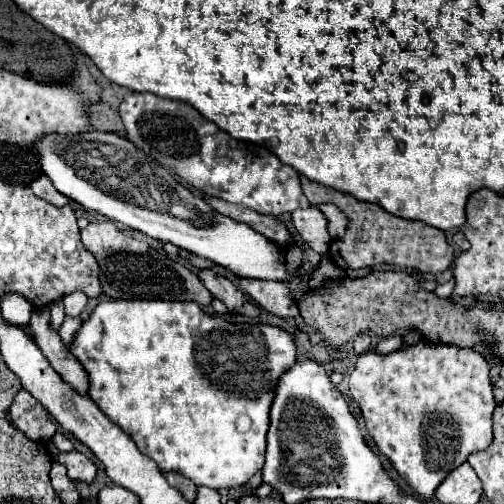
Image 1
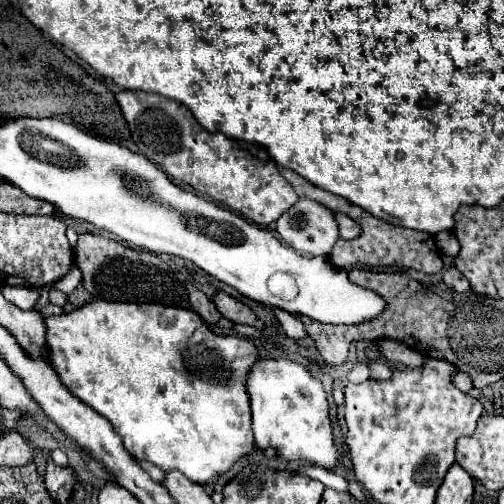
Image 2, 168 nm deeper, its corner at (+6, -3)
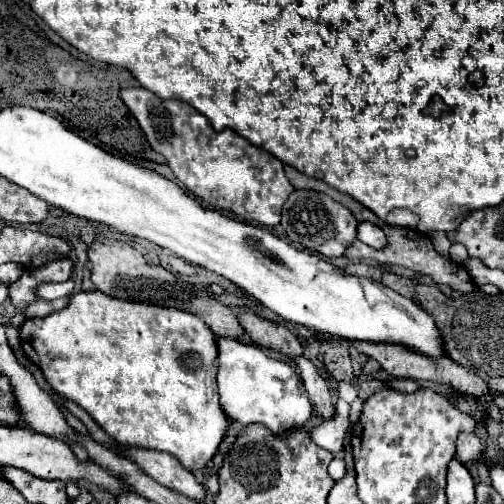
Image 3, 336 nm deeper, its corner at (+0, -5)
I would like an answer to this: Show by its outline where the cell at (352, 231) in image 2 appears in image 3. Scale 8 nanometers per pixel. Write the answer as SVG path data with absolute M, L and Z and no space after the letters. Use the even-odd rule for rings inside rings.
M360 222L358 224L358 240L372 246L372 248L382 248L386 244L384 232L370 222Z

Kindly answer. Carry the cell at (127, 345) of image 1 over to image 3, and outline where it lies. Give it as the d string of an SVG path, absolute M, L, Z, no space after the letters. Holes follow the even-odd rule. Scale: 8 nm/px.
M92 290L74 294L60 312L26 320L20 328L20 340L24 354L32 364L40 366L48 384L62 398L82 406L116 442L168 452L190 472L204 470L212 462L232 424L218 396L216 336L190 312L118 300Z

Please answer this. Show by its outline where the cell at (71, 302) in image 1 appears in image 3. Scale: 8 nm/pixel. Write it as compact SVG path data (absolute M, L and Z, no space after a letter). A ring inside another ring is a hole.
M66 280L62 284L42 284L38 288L38 296L44 298L44 300L58 300L58 298L70 296L72 294L72 288L74 288L74 282L72 280Z

